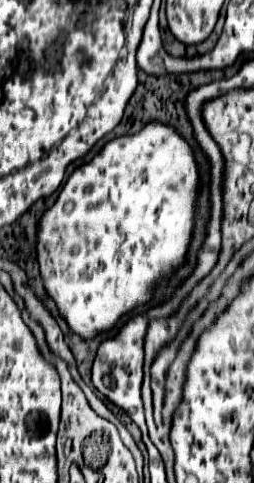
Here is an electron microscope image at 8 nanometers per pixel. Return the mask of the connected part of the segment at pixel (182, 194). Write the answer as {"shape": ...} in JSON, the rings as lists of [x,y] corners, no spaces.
{"shape":[[[149,123],[143,127],[143,131],[135,135],[125,135],[109,141],[99,155],[95,155],[89,163],[83,167],[75,169],[65,187],[61,189],[61,195],[57,203],[47,209],[39,221],[39,243],[37,243],[37,257],[39,257],[39,267],[41,267],[41,277],[45,283],[45,289],[49,297],[57,303],[61,317],[69,323],[69,327],[79,333],[83,339],[93,339],[97,333],[111,329],[119,317],[133,307],[145,303],[151,299],[153,287],[161,281],[171,277],[171,273],[183,263],[185,251],[191,241],[191,229],[193,229],[193,209],[195,209],[195,199],[197,199],[197,163],[193,159],[191,147],[181,139],[181,135],[171,129],[169,125],[163,123]]]}

